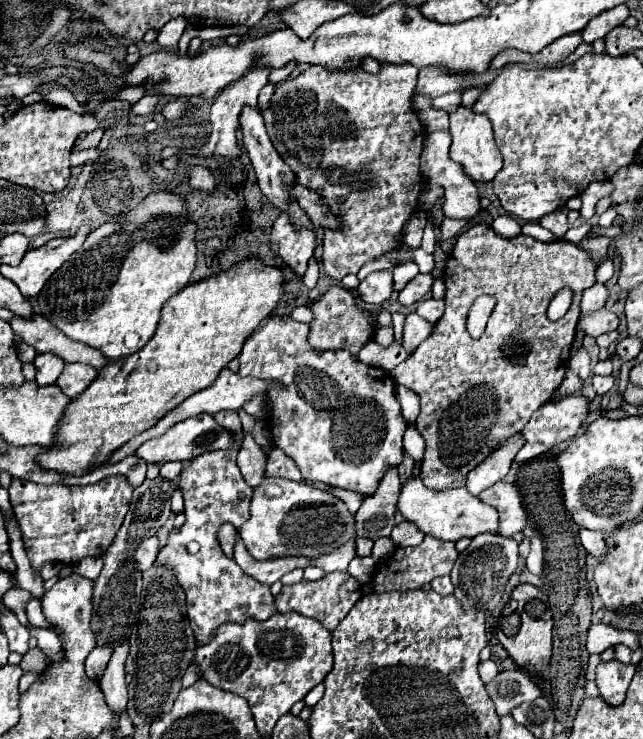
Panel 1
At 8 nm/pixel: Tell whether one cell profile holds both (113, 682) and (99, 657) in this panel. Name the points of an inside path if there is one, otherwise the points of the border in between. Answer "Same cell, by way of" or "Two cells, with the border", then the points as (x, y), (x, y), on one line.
Two cells, with the border (98, 682), (99, 677), (103, 675), (103, 673), (106, 671), (107, 665), (110, 663), (112, 650)

